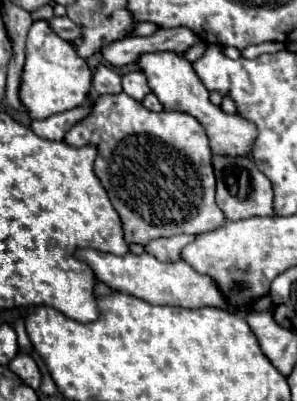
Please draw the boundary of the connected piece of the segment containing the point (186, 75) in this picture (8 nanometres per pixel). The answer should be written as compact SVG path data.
M156 51L156 53L142 53L136 61L138 69L148 79L152 93L164 105L166 111L182 111L198 119L198 123L206 129L212 153L224 155L248 155L252 151L256 139L256 127L250 121L244 121L240 115L228 115L220 107L212 105L208 99L208 89L204 89L202 81L196 77L192 63L186 61L182 55L172 51Z

